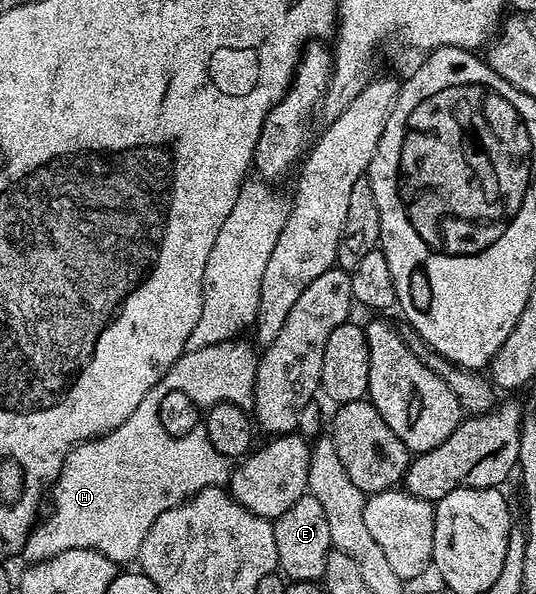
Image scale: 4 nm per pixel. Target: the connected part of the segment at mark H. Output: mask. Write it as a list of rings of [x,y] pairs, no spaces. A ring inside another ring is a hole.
[[[162,389],[148,391],[144,399],[140,399],[140,407],[103,437],[95,437],[93,441],[82,441],[71,448],[70,454],[64,459],[60,475],[54,481],[54,513],[35,524],[30,530],[26,546],[21,556],[27,562],[35,563],[49,560],[58,553],[73,548],[90,548],[107,556],[108,559],[124,563],[133,562],[137,558],[140,547],[144,543],[144,535],[152,528],[152,523],[164,511],[174,509],[190,497],[195,497],[213,485],[222,487],[230,480],[232,472],[231,458],[220,455],[208,439],[205,428],[199,427],[188,431],[183,437],[173,437],[164,431],[158,418],[160,399],[164,399]]]

